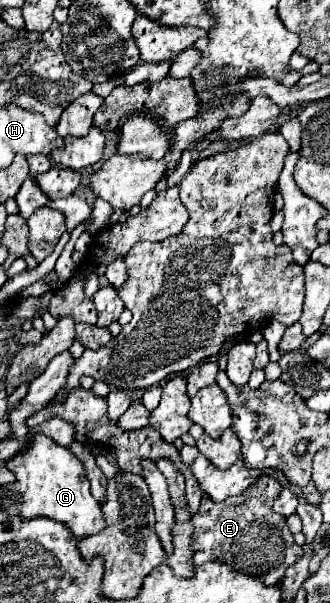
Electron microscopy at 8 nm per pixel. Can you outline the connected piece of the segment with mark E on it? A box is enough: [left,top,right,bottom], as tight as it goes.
[191,475,303,585]

